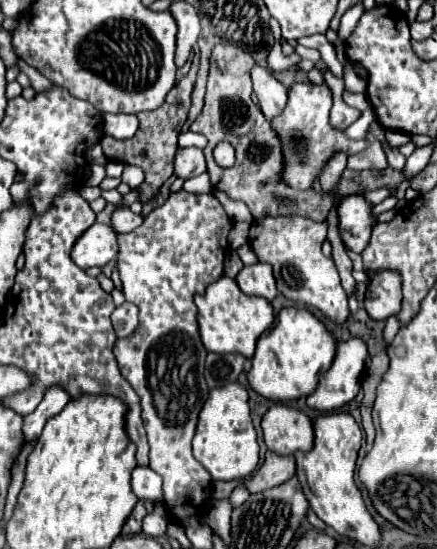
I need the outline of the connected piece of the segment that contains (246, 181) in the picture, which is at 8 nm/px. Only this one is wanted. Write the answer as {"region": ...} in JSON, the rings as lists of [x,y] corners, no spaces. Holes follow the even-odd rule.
{"region":[[[230,43],[216,45],[210,57],[210,77],[208,77],[208,87],[206,87],[206,103],[198,119],[190,125],[190,131],[202,133],[208,139],[208,145],[204,147],[204,155],[208,161],[208,175],[212,181],[214,189],[222,189],[228,197],[244,201],[252,213],[254,219],[262,217],[286,217],[286,215],[300,215],[300,217],[310,217],[312,221],[326,221],[328,211],[332,209],[332,203],[336,197],[350,195],[358,189],[368,191],[368,189],[380,189],[388,187],[392,193],[396,187],[404,181],[404,175],[394,169],[386,171],[350,171],[346,169],[332,191],[322,191],[322,189],[304,189],[296,191],[290,185],[282,183],[282,167],[284,167],[284,157],[282,157],[282,147],[278,141],[278,133],[270,127],[270,121],[262,115],[260,107],[252,101],[252,79],[250,79],[250,69],[254,65],[254,59],[250,53],[242,51],[240,47],[234,47]],[[220,141],[228,141],[234,151],[236,151],[236,163],[234,167],[220,167],[214,161],[214,147]],[[274,195],[286,195],[296,201],[294,207],[280,207],[272,197]]]}

